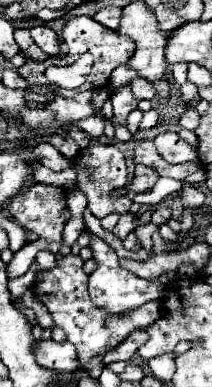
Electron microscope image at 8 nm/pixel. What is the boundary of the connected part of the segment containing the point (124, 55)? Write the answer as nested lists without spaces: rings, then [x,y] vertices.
[[[89,16],[73,18],[73,20],[65,26],[61,38],[63,38],[63,42],[69,46],[69,56],[75,56],[75,58],[77,58],[77,56],[89,52],[89,54],[93,54],[93,58],[95,58],[95,64],[93,64],[93,70],[91,70],[87,82],[85,82],[81,88],[77,88],[77,90],[99,90],[99,88],[107,86],[111,72],[113,72],[117,66],[127,64],[127,60],[133,56],[133,50],[135,50],[135,44],[133,44],[133,40],[131,40],[129,36],[121,36],[121,34],[117,34],[117,32],[113,32],[113,30],[107,30],[105,26],[101,26],[99,22],[95,22],[95,20],[89,18]]]

